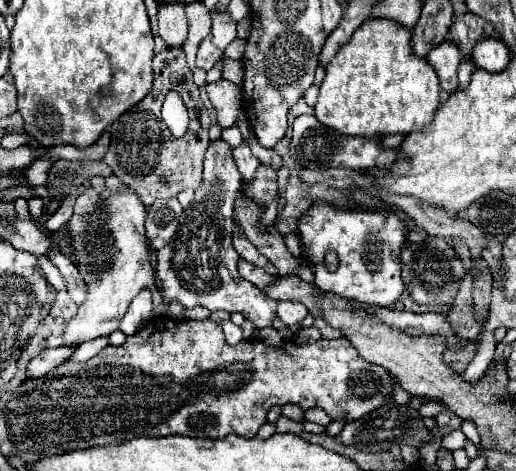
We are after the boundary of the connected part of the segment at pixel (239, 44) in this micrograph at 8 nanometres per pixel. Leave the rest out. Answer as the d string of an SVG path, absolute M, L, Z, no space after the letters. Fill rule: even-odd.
M236 38L226 47L224 55L232 59L242 59L245 46L245 40Z

